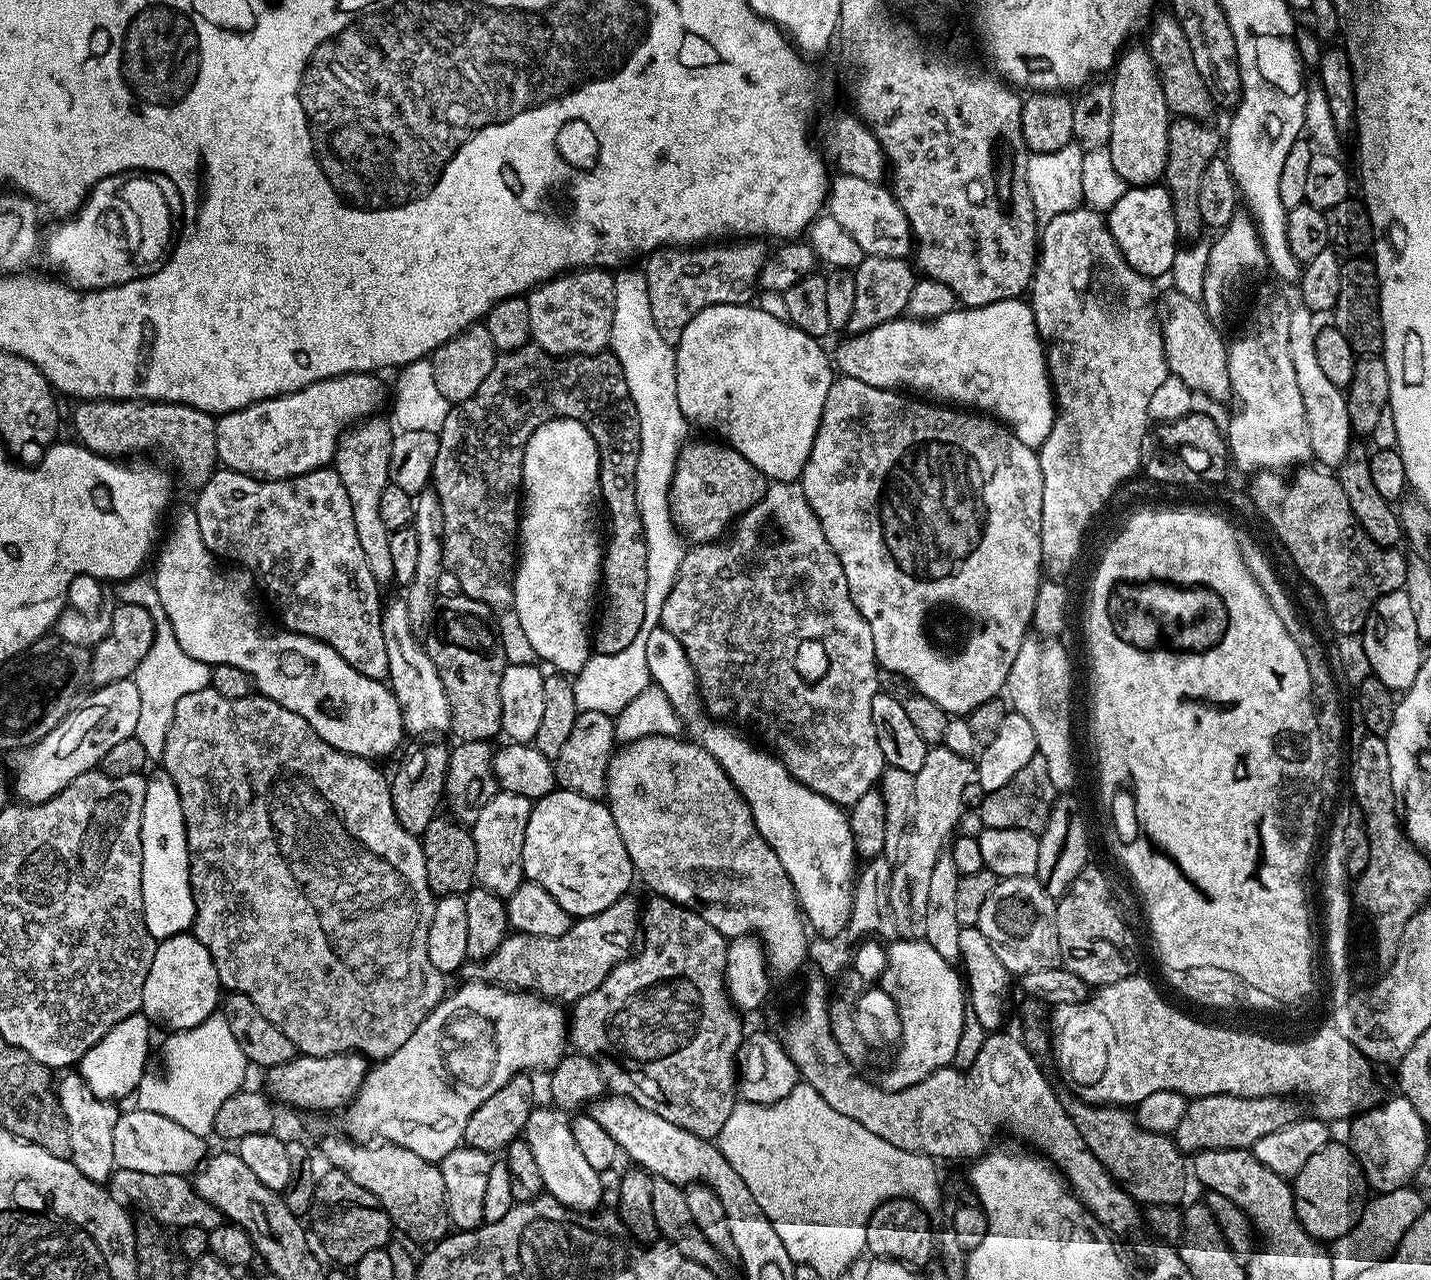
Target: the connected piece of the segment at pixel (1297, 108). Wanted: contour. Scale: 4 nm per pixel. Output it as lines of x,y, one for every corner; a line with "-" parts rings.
1284,80
1284,88
1280,84
1268,84
1268,88
1252,88
1252,84
1240,84
1240,101
1234,106
1236,112
1232,121
1228,124
1228,136
1226,132
1226,159
1232,178
1235,180
1235,189
1239,199
1246,207
1247,215
1252,217
1257,232
1260,233
1260,241
1264,247
1264,253
1268,259
1268,268
1280,280
1295,285
1300,279
1302,264
1296,260
1290,250
1290,242
1287,241
1287,216
1289,209
1282,206
1282,198
1278,198
1278,178
1282,176
1282,162
1286,162
1286,153
1290,146
1301,139
1305,131
1304,115
1306,114
1307,100
1310,92
1305,88
1292,88
1288,80

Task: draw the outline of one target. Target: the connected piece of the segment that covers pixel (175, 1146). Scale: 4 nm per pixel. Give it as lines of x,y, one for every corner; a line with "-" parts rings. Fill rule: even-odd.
139,1108
123,1111
114,1126
114,1160
117,1167
144,1174
189,1175
205,1161
208,1154
206,1144
205,1137
190,1133
173,1119

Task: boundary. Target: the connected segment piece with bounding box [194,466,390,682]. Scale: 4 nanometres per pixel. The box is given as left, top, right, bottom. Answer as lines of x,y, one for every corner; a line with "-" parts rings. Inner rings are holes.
220,466
213,472
210,479
198,489
195,496
194,511
198,518
198,530
202,534
202,542
206,542
212,555
221,561
235,562
254,574
262,592
264,588
265,594
272,599
272,604
276,607
277,614
280,615
279,623
287,631
321,640
323,644
329,644
347,664
354,666
354,670
358,670
358,674
366,674
366,678
371,680
387,681
390,658
388,657
386,638
382,636
382,599
380,600
382,588
376,583
374,574
370,574
370,566
366,566
366,554
362,554
362,546
358,543
358,530
354,530
354,510
350,510
350,494
346,494
346,486
342,486
342,478
338,478
335,467
319,468
301,476
291,476
289,480
270,480
247,476

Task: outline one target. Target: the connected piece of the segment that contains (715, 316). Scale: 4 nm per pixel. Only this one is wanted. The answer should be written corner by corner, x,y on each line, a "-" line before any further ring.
719,304
702,310
682,330
680,343
675,345
676,350
676,389
678,390
678,406
689,425
700,428
709,428
729,448
738,450
746,462
750,462
762,475
767,476
772,482
796,482
804,475
804,467
810,458
810,450
814,446
814,438
818,434
818,426
822,418
822,410
826,406
826,394
830,394
830,386
834,379
834,364
824,353
824,348
819,339
808,336
802,330
788,323
787,320
774,318
774,314
766,314
758,306
752,304

